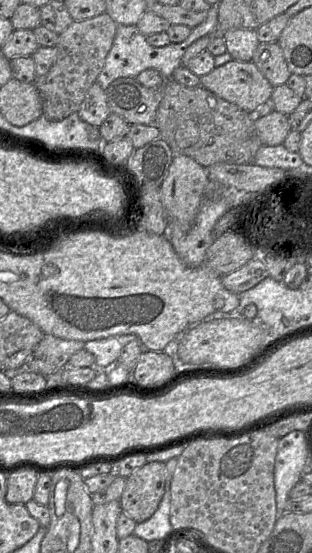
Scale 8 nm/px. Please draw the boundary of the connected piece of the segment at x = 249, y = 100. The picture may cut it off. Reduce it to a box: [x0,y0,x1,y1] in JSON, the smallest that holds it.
[200,59,274,114]

